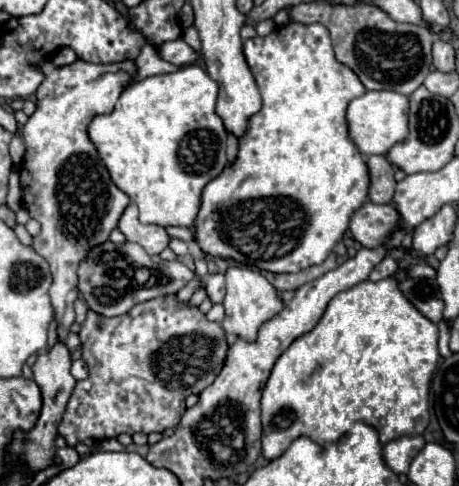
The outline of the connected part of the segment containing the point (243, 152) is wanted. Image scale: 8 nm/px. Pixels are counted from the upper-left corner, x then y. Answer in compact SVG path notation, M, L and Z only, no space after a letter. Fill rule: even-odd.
M286 24L286 26L270 32L264 38L260 38L260 36L250 38L250 40L244 42L244 56L246 56L246 62L248 62L248 66L254 74L256 84L258 84L258 90L260 90L260 96L262 96L262 108L260 108L260 112L250 116L246 132L238 138L236 160L232 164L228 164L202 190L200 210L198 210L198 216L196 216L194 226L192 226L194 228L194 238L200 246L200 250L208 256L214 256L214 258L234 260L234 262L240 262L240 264L246 264L246 266L256 266L260 270L268 270L268 272L274 272L274 274L300 272L304 268L322 264L326 260L330 250L336 246L336 242L348 230L350 214L366 202L366 196L368 196L366 160L358 152L354 142L348 138L348 126L346 126L346 106L350 104L352 98L362 96L366 92L366 88L358 80L358 76L354 76L354 72L350 72L350 68L336 62L334 50L332 50L332 44L330 44L330 34L322 24Z

